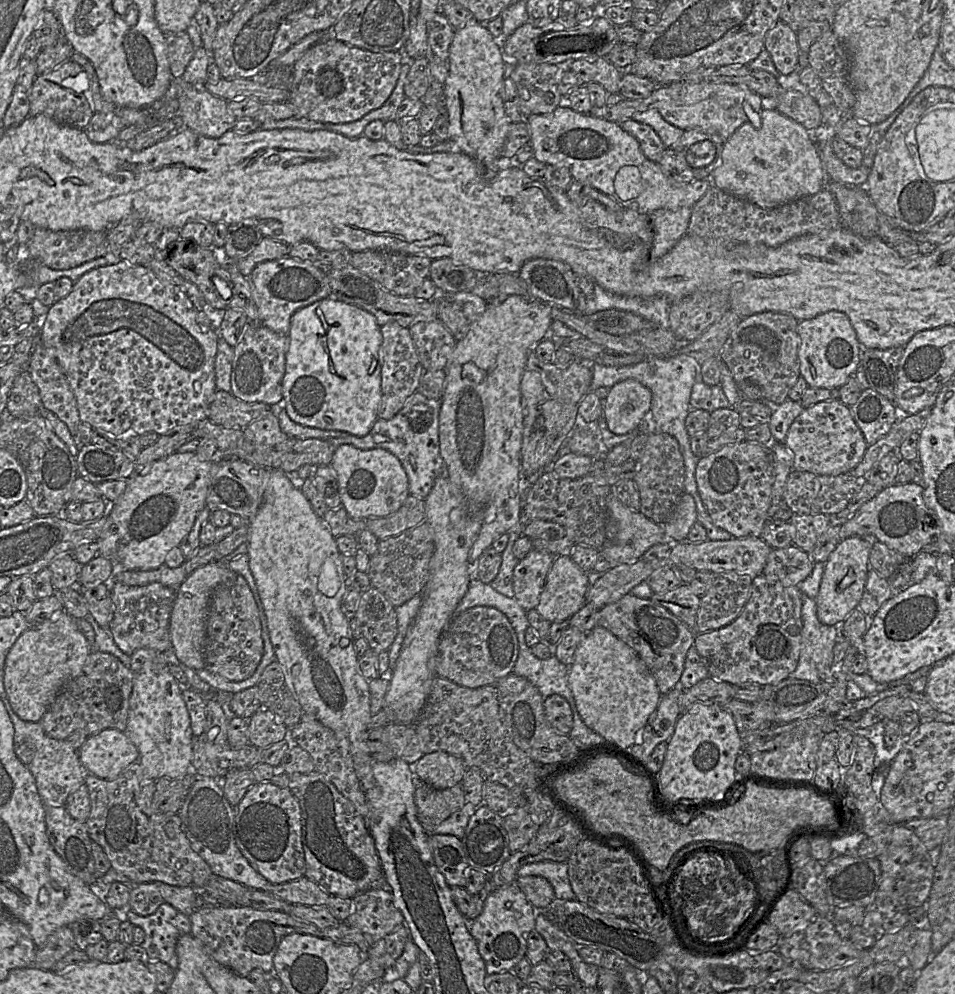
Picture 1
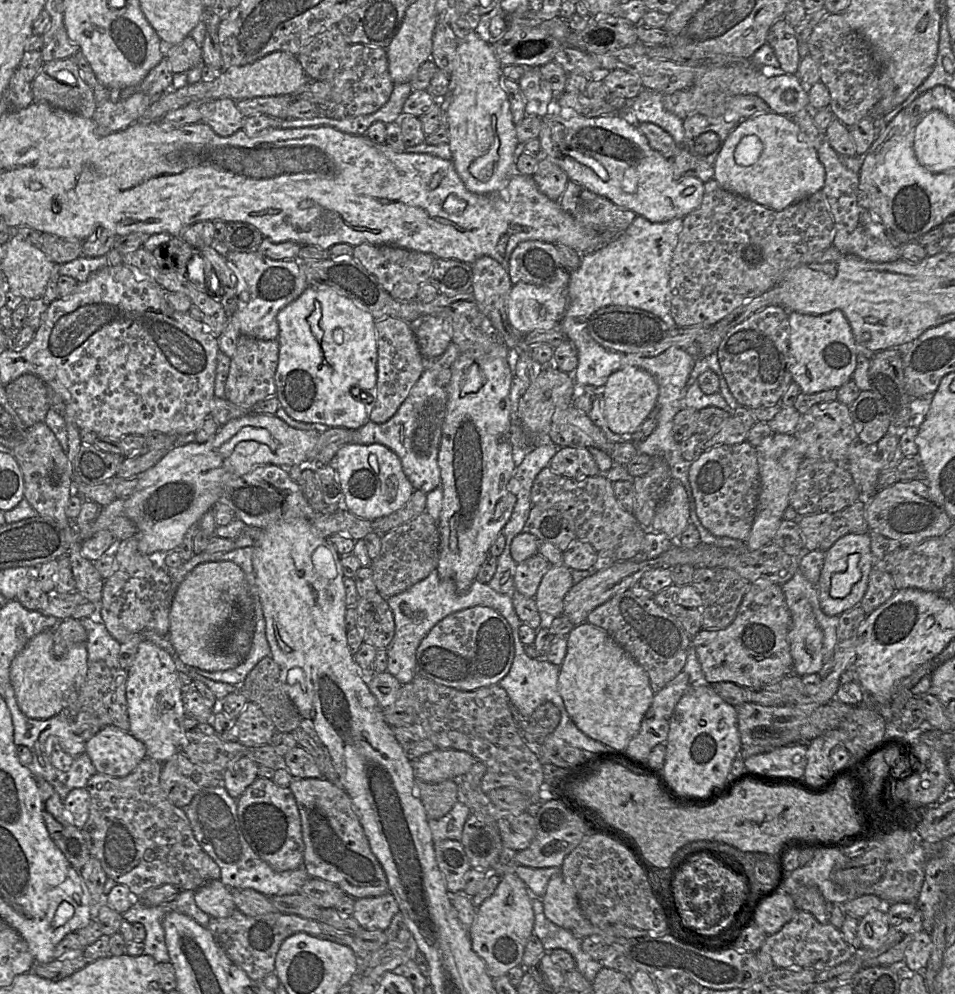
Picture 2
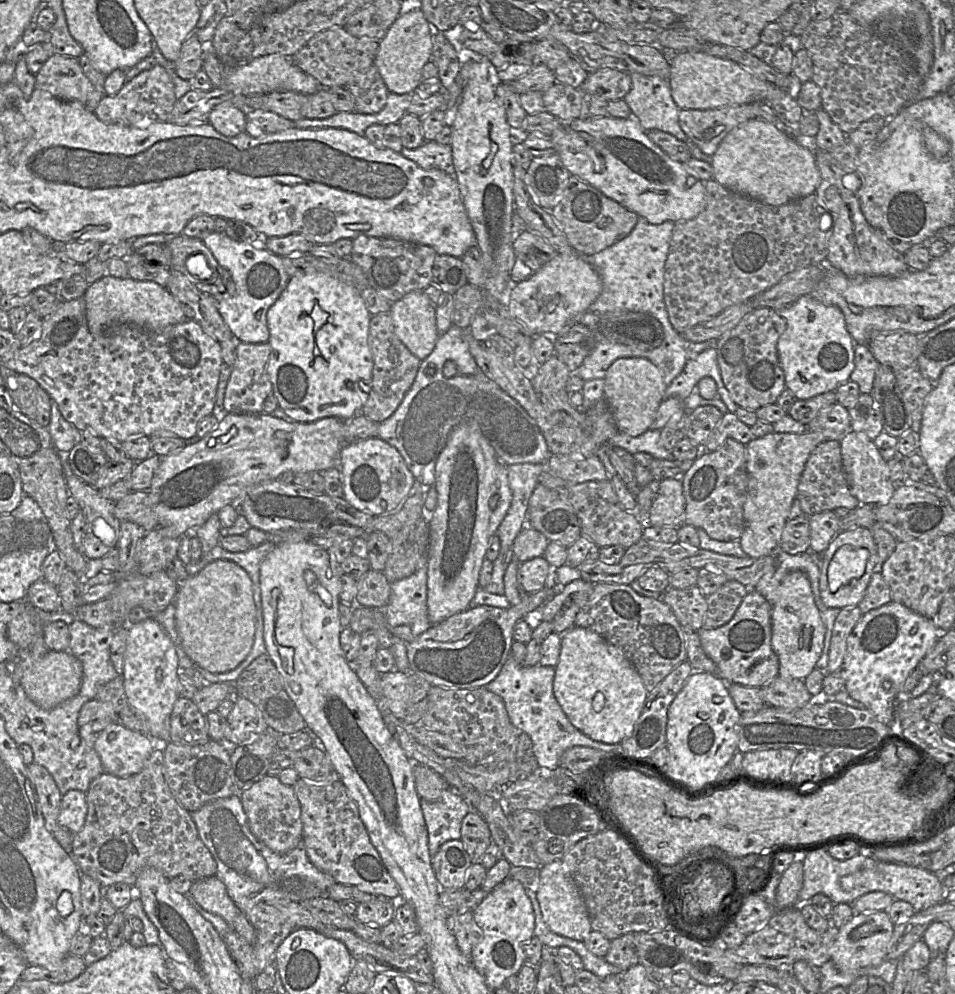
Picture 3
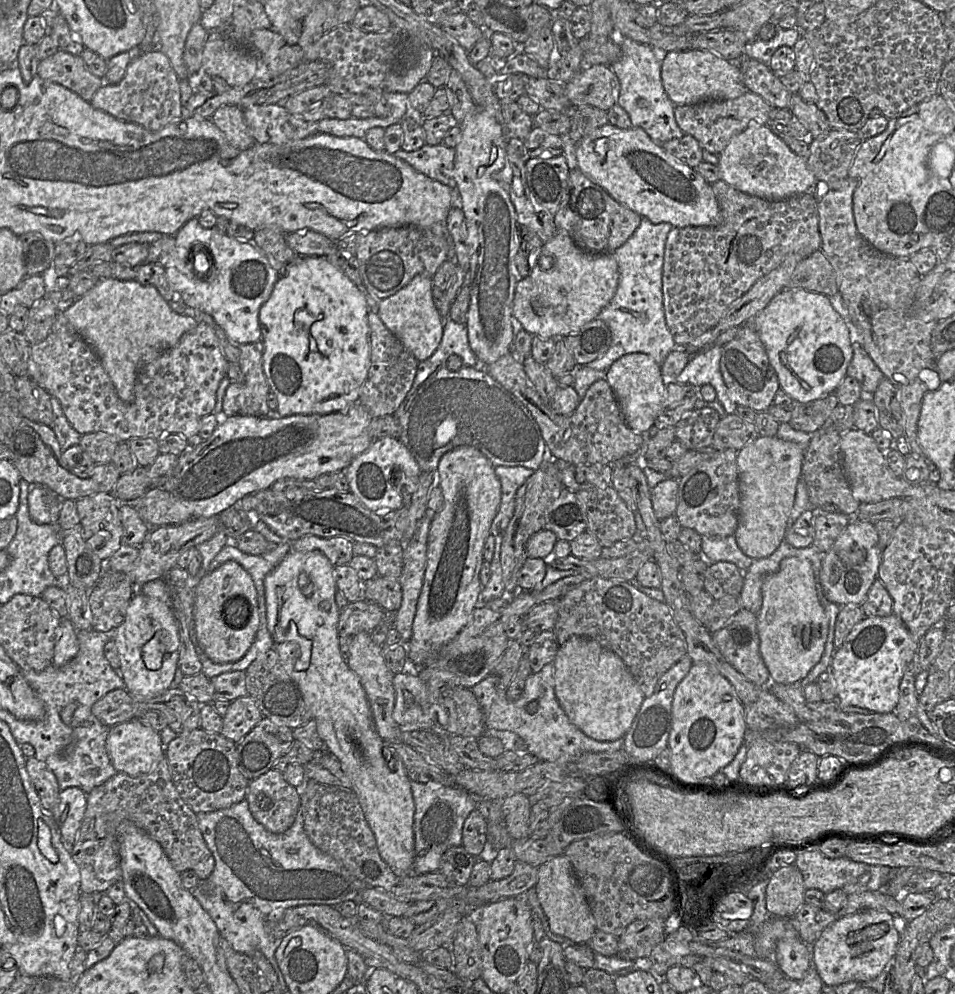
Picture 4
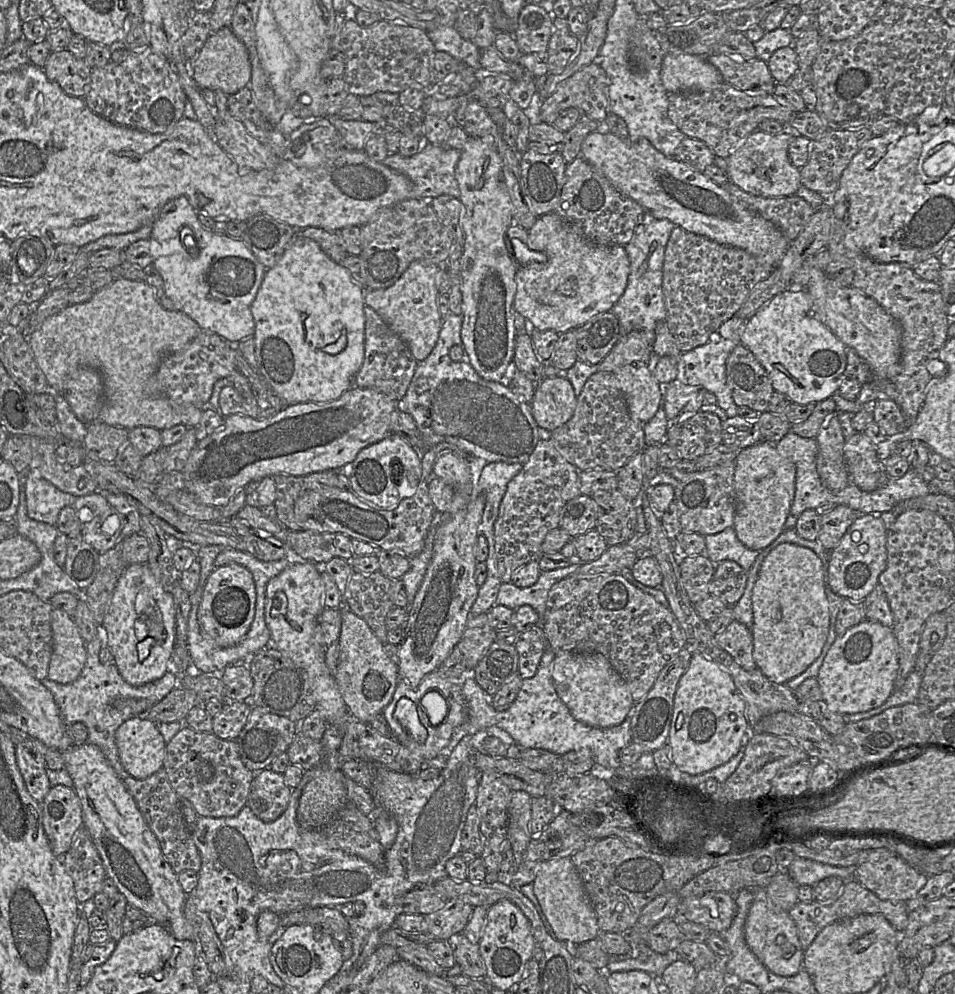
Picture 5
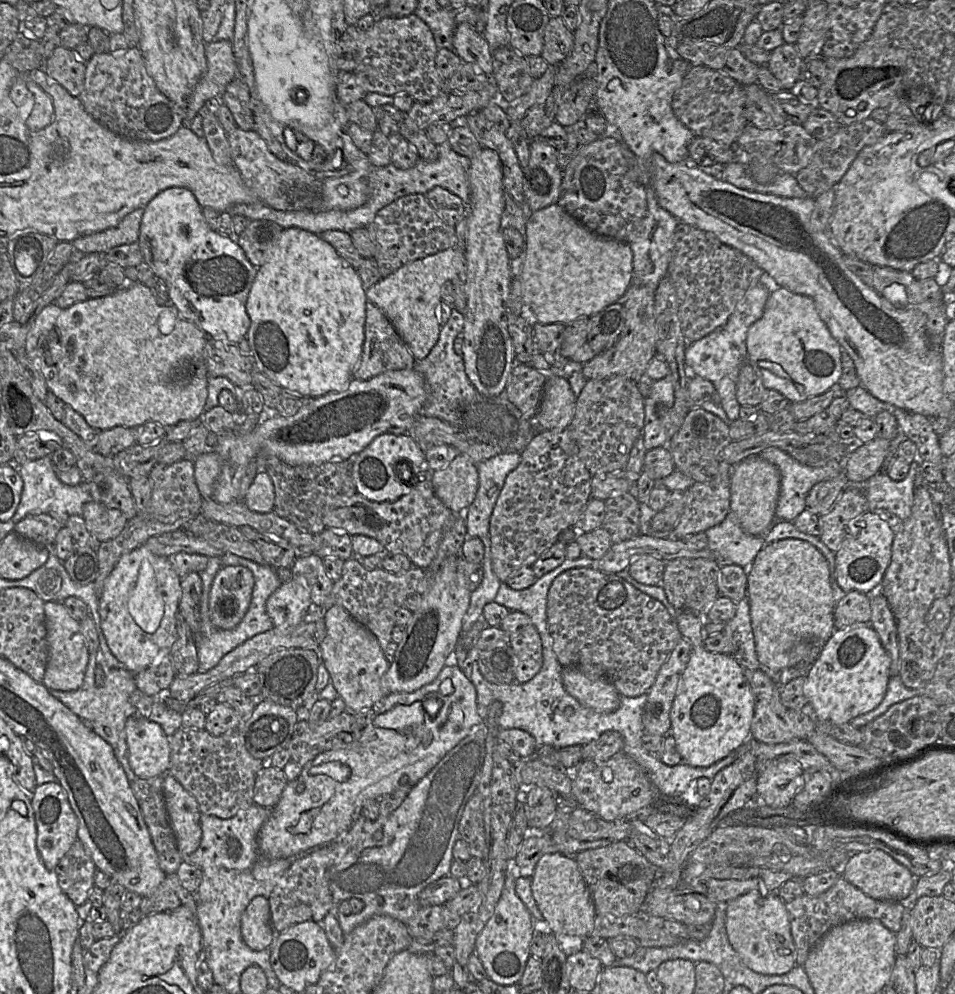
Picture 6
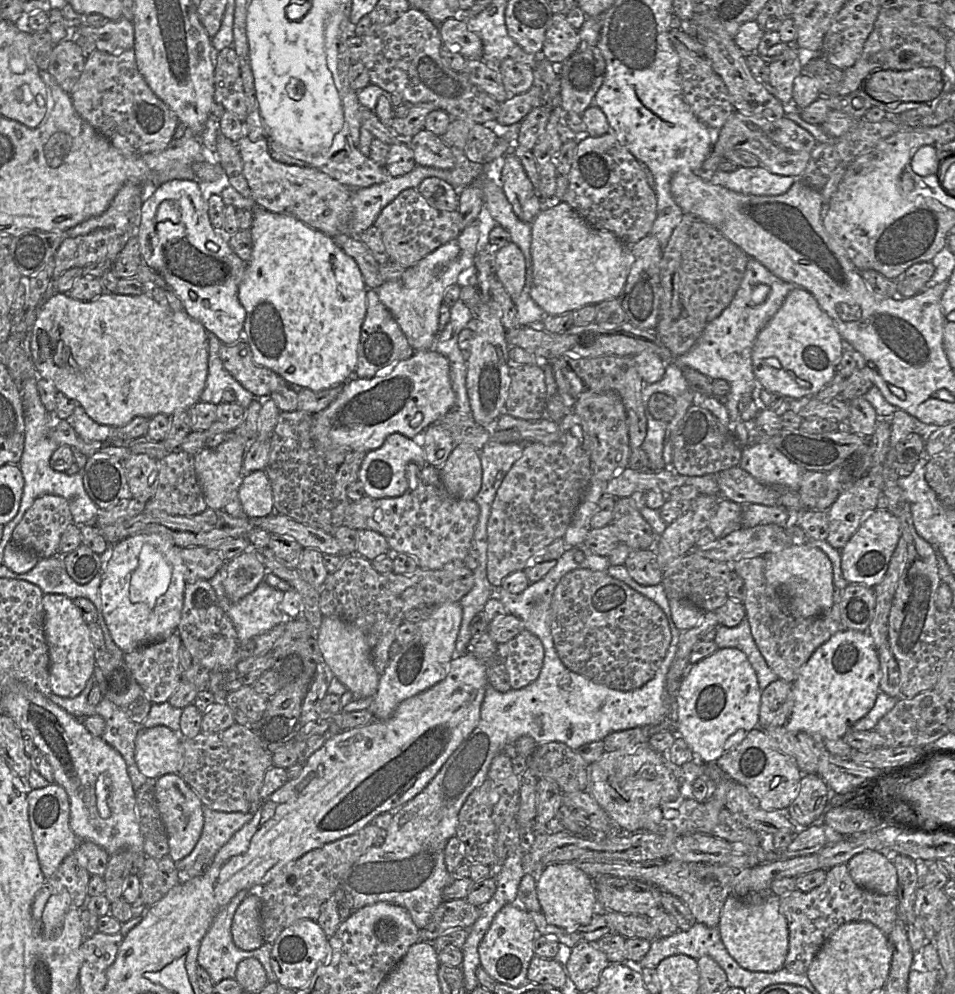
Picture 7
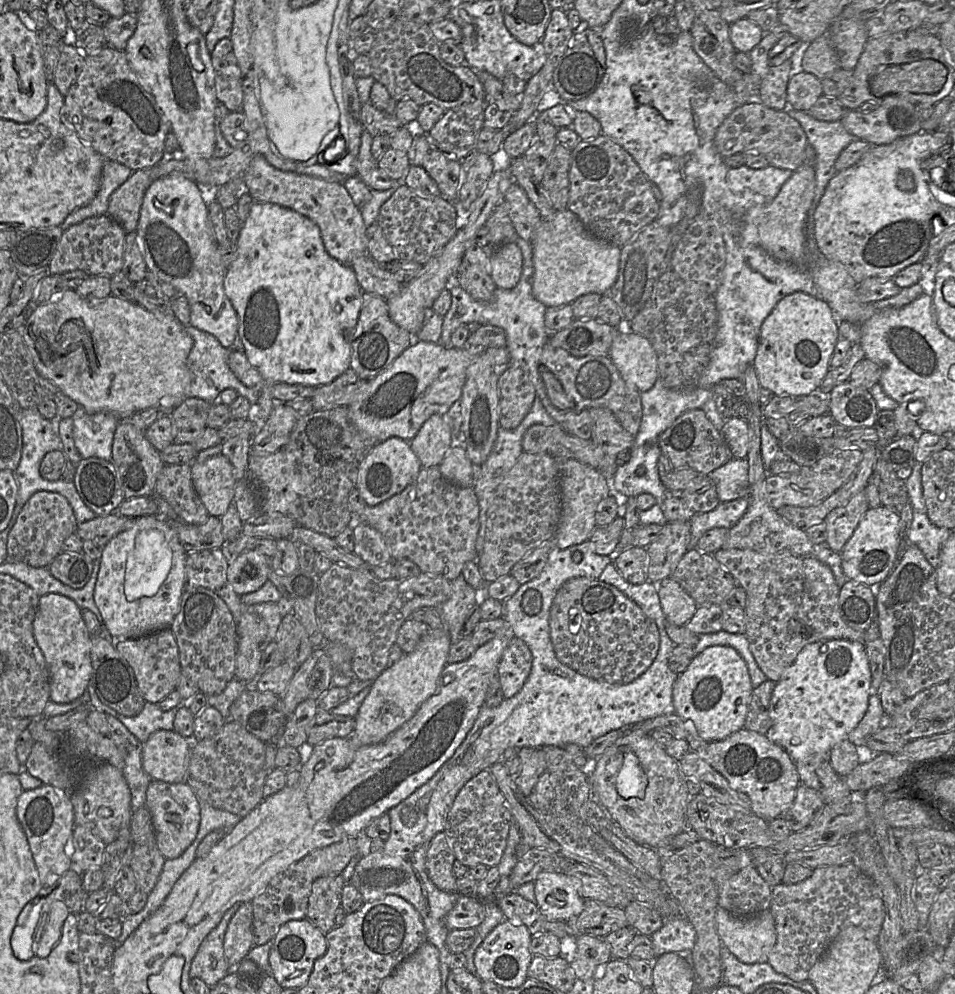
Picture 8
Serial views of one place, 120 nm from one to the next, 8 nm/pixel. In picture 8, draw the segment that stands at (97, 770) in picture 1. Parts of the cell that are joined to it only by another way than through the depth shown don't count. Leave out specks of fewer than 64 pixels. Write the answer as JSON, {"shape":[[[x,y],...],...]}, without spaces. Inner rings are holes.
{"shape":[[[158,730],[142,745],[142,767],[152,780],[172,784],[185,782],[191,746],[191,740],[182,737],[174,730]]]}

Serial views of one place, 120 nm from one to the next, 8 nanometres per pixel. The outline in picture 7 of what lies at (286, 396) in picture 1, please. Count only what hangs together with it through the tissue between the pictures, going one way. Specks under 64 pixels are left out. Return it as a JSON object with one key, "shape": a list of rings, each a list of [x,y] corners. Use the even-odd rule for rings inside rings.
{"shape":[[[260,206],[252,210],[253,248],[238,286],[238,300],[245,309],[243,338],[258,366],[267,368],[291,387],[325,390],[354,376],[361,326],[366,314],[366,293],[356,261],[334,239],[289,214],[272,213]]]}

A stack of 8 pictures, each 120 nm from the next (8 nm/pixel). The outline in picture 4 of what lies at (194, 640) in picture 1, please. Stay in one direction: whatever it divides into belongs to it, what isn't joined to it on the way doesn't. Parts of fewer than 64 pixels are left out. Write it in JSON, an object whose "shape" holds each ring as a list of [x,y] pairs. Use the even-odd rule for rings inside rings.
{"shape":[[[233,560],[207,573],[195,590],[193,615],[197,644],[211,661],[224,664],[241,659],[259,627],[257,592],[249,573]]]}

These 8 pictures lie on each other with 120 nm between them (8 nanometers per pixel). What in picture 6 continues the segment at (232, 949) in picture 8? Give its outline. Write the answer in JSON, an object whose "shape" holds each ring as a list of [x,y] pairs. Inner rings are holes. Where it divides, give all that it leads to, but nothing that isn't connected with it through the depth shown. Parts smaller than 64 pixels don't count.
{"shape":[[[264,896],[251,900],[241,917],[241,935],[244,942],[255,951],[270,947],[276,938],[271,924],[269,901]]]}

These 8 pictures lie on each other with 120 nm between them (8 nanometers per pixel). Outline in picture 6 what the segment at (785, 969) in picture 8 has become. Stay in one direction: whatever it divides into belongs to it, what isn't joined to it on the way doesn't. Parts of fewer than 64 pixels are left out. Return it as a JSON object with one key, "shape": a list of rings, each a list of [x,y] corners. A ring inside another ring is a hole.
{"shape":[[[843,876],[826,892],[818,896],[806,894],[785,903],[789,914],[791,934],[796,947],[796,965],[803,966],[814,946],[833,927],[859,919],[877,919],[896,934],[901,927],[905,902],[875,900],[850,884]]]}

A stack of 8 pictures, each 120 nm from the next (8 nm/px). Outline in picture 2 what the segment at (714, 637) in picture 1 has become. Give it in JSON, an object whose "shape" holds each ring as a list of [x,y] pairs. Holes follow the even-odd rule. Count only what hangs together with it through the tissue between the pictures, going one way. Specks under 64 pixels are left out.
{"shape":[[[769,581],[750,584],[735,619],[727,628],[701,629],[692,638],[707,683],[731,682],[743,688],[762,687],[793,673],[788,641],[791,613],[781,586]]]}

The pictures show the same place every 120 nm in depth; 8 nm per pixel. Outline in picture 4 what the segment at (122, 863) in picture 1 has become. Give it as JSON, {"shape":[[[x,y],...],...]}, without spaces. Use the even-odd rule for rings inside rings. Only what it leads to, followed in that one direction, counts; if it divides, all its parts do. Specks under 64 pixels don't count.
{"shape":[[[163,756],[154,769],[147,774],[134,777],[117,772],[88,793],[84,818],[76,841],[71,846],[71,856],[80,871],[80,889],[82,893],[105,893],[113,884],[121,881],[122,870],[119,855],[118,827],[125,820],[133,822],[152,839],[156,840],[178,873],[182,873],[185,870],[193,870],[202,881],[207,879],[213,872],[215,860],[199,830],[197,814],[183,801],[176,790],[171,778],[167,758]]]}

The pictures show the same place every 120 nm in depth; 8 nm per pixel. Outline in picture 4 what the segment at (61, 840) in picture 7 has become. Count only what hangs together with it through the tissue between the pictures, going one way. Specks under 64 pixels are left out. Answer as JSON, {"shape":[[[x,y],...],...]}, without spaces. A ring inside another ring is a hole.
{"shape":[[[78,787],[60,790],[52,816],[66,844],[72,845],[76,841],[86,810],[87,795]]]}

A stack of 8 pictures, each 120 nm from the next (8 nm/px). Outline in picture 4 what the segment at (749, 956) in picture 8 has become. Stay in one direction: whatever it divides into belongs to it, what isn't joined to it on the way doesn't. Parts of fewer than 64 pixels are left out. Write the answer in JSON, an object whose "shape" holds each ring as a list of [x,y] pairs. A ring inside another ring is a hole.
{"shape":[[[799,937],[783,938],[778,941],[775,963],[787,978],[805,978],[810,966],[810,947]]]}

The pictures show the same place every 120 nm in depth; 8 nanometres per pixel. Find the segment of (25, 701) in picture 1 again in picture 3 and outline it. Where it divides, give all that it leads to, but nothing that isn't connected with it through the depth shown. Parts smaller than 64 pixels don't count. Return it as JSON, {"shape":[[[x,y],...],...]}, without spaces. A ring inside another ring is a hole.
{"shape":[[[48,650],[26,669],[21,684],[31,701],[43,709],[51,709],[76,696],[81,686],[82,676],[82,663],[74,655],[67,650],[61,652]]]}

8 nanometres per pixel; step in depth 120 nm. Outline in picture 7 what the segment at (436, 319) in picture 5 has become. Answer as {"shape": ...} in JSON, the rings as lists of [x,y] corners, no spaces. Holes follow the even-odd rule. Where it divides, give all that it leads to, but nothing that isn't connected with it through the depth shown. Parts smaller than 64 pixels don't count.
{"shape":[[[476,220],[463,228],[454,240],[438,247],[407,268],[399,279],[384,281],[376,289],[380,301],[390,311],[415,351],[434,350],[444,293],[449,286],[457,283],[460,274],[466,276],[465,270],[474,265],[479,238]]]}

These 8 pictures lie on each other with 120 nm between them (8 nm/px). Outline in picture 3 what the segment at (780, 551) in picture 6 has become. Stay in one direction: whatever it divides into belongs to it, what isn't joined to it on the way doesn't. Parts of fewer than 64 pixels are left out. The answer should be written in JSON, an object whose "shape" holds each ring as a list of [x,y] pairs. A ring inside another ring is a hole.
{"shape":[[[794,570],[784,576],[772,606],[771,626],[771,645],[779,661],[778,677],[805,680],[822,654],[825,625],[815,604],[810,580],[804,572]]]}

